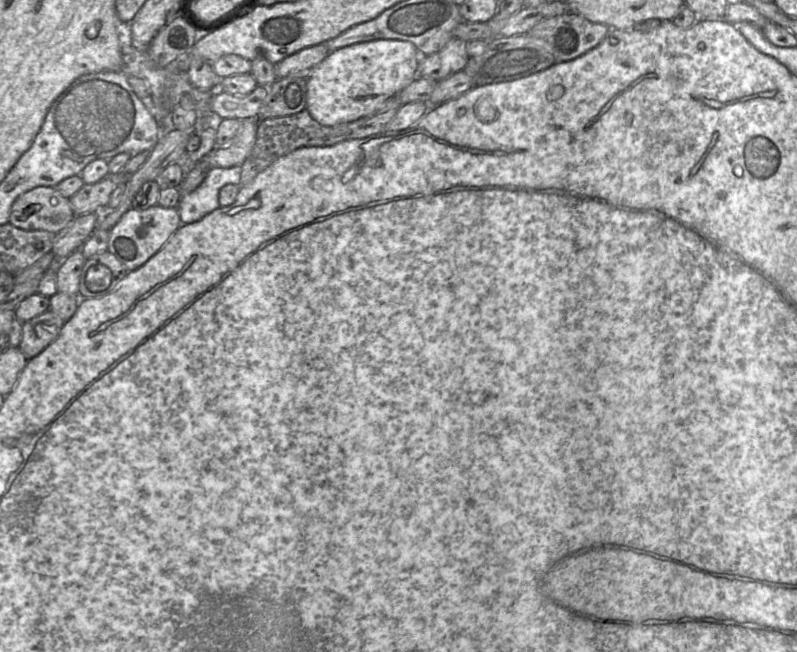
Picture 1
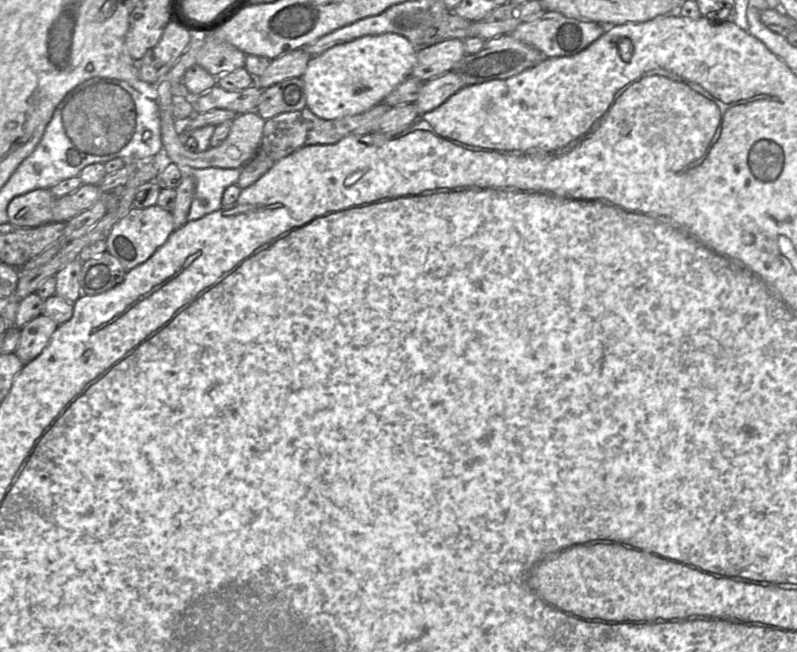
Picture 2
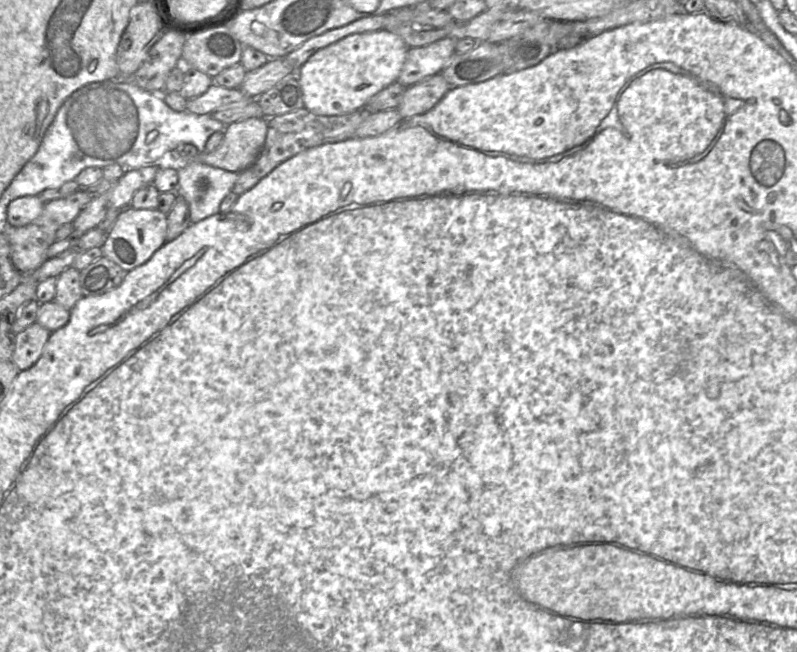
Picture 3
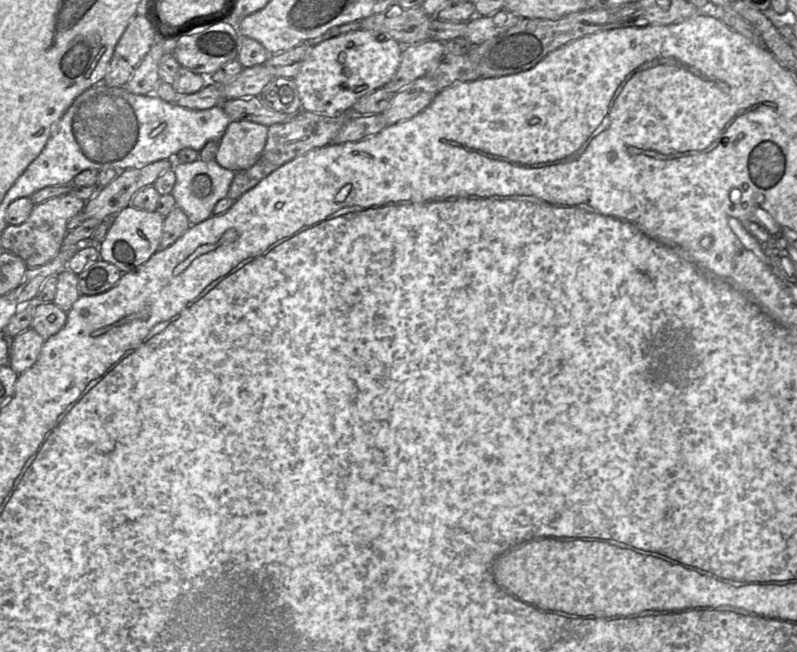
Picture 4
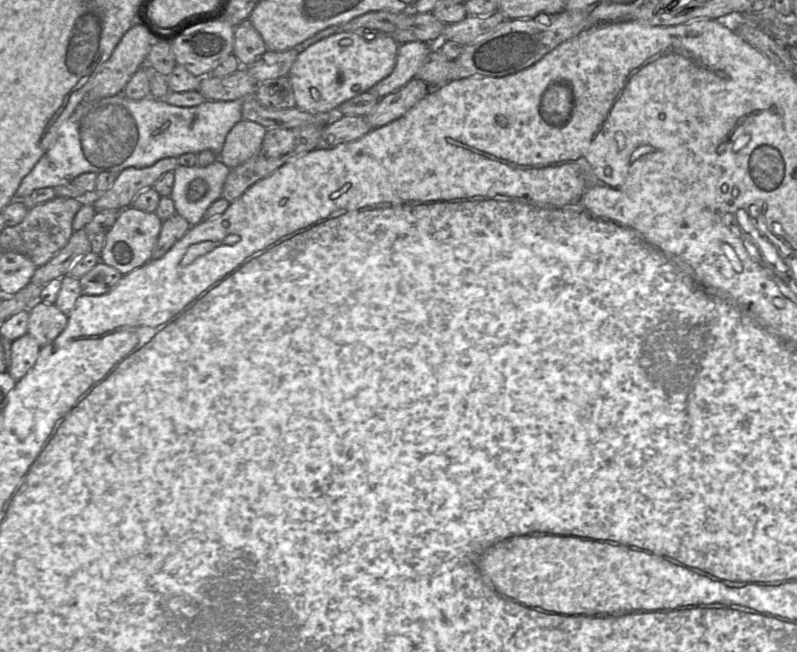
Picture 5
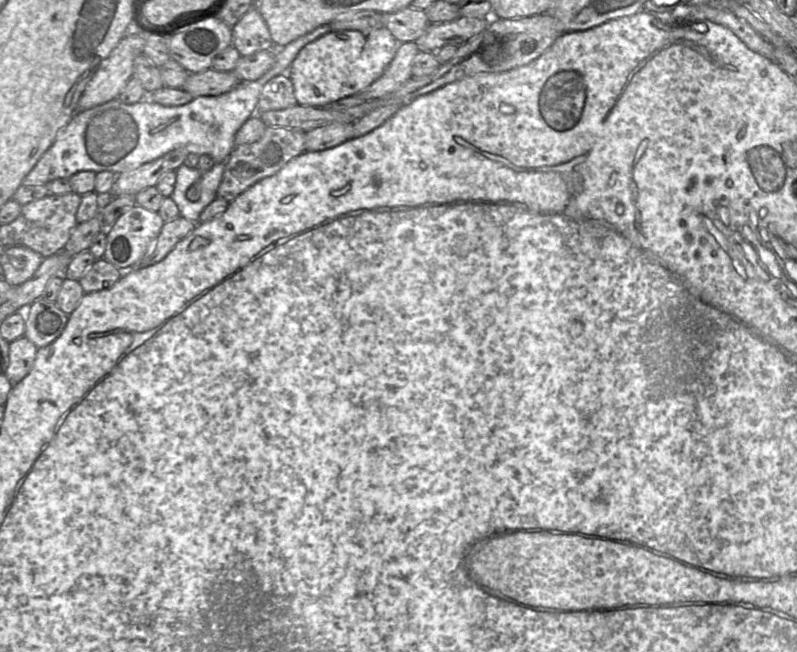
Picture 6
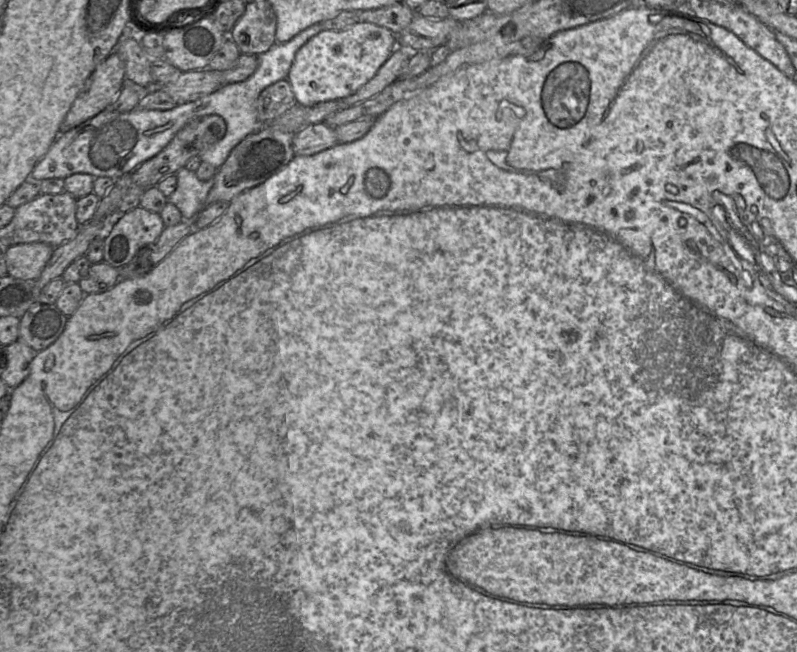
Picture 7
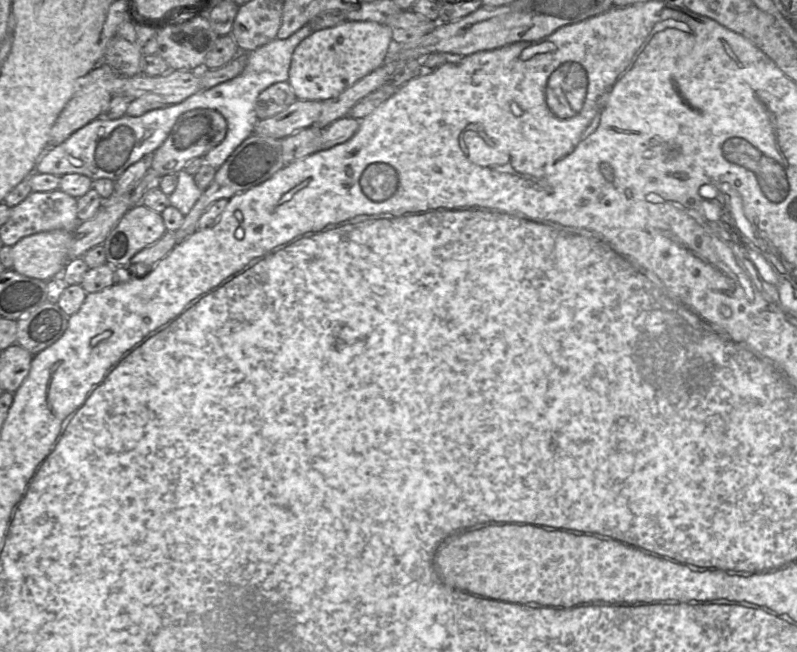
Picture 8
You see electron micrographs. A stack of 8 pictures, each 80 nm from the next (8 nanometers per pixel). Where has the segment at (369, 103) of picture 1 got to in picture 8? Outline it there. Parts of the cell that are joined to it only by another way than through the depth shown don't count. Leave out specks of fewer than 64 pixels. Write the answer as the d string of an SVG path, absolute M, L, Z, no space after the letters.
M347 21L314 31L295 48L288 83L298 100L326 101L380 67L393 48L391 29L374 21Z

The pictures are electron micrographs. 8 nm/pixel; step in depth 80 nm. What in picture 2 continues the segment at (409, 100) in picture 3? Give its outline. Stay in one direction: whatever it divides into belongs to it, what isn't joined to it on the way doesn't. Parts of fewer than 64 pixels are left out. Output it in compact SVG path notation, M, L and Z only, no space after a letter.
M452 71L424 82L420 95L414 103L419 115L436 109L465 86L465 82Z

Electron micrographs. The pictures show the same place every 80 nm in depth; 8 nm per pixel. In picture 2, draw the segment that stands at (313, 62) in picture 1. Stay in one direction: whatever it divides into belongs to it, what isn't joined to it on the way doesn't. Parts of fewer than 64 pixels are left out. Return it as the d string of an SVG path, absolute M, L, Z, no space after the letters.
M301 48L273 59L261 76L253 77L253 85L264 90L290 78L301 78L311 58Z

